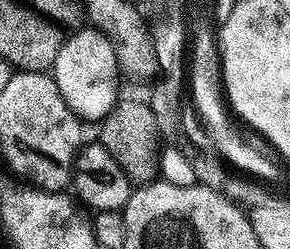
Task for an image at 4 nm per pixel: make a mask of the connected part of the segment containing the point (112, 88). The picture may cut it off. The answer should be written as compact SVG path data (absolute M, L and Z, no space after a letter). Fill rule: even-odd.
M81 28L75 34L69 34L50 73L58 84L58 92L62 92L62 100L66 100L70 109L85 123L99 123L118 101L116 74L119 75L121 69L116 63L112 41L101 30Z

